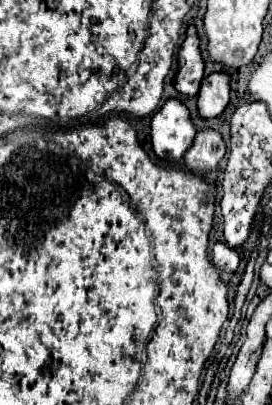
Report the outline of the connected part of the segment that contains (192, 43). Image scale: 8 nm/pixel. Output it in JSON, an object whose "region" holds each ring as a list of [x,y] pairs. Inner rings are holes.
{"region":[[[190,25],[186,29],[186,39],[178,51],[178,73],[174,79],[174,87],[186,97],[194,97],[200,89],[202,73],[204,73],[204,61],[200,51],[200,37],[196,27]]]}

